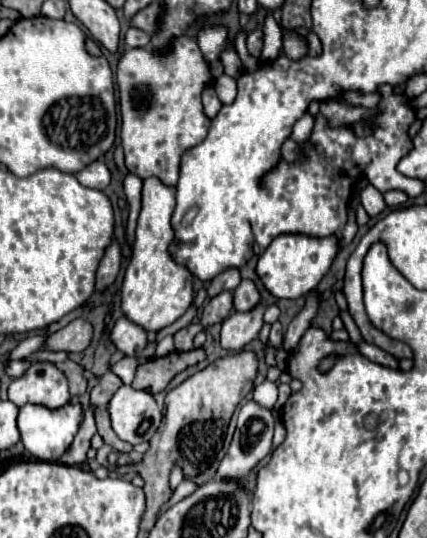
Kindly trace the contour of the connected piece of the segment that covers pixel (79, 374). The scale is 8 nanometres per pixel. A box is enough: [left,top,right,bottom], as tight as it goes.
[58,360,86,396]

